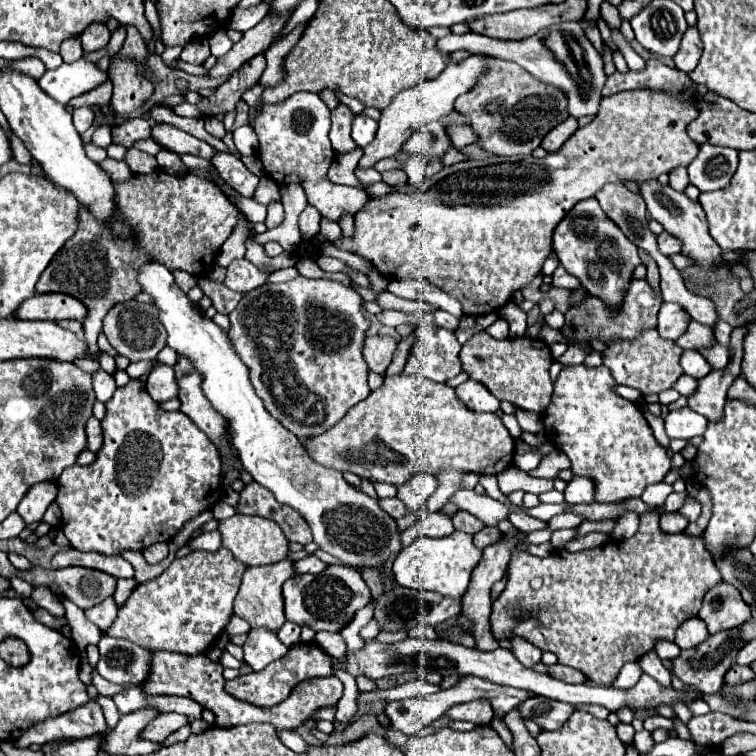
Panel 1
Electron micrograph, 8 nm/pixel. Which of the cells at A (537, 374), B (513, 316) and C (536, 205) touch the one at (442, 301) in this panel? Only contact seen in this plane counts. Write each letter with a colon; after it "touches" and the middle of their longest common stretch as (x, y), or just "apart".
A: apart
B: apart
C: touches (436, 286)

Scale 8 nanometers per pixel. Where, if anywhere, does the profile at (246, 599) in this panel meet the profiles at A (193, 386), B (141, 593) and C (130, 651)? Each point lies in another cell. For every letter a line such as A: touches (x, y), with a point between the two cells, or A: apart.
A: apart
B: touches (238, 590)
C: apart

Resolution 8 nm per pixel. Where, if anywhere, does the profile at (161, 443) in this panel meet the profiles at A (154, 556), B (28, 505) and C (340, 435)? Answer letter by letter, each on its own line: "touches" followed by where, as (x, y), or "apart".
A: touches (154, 543)
B: touches (56, 492)
C: apart

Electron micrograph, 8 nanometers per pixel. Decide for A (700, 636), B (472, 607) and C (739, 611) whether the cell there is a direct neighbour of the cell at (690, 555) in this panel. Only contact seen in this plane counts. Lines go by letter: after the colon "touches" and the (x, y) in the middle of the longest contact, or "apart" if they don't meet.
A: touches (680, 625)
B: touches (489, 623)
C: touches (705, 594)

